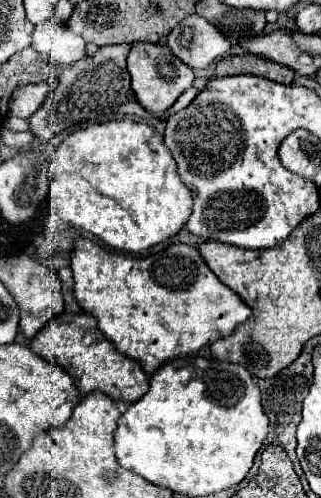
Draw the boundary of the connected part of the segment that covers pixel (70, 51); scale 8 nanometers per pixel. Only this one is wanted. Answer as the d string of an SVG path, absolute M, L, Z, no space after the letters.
M48 20L34 28L32 46L38 52L50 54L60 64L60 68L66 68L86 56L84 40L78 34L72 34L66 26L56 24L54 20Z

